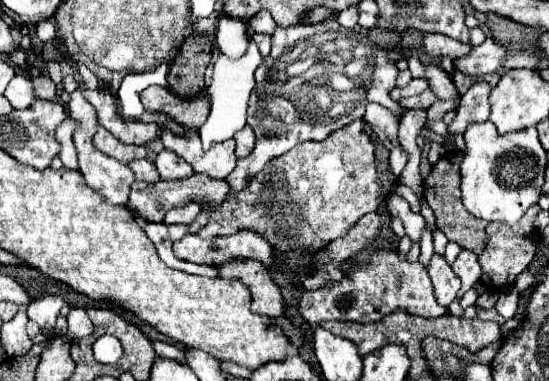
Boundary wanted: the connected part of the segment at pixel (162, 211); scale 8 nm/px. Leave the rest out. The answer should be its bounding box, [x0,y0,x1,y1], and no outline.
[129,174,229,224]

